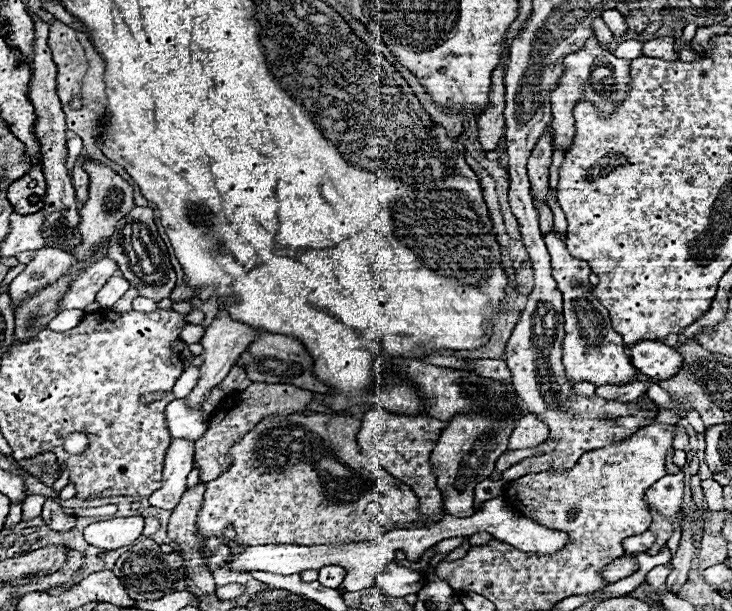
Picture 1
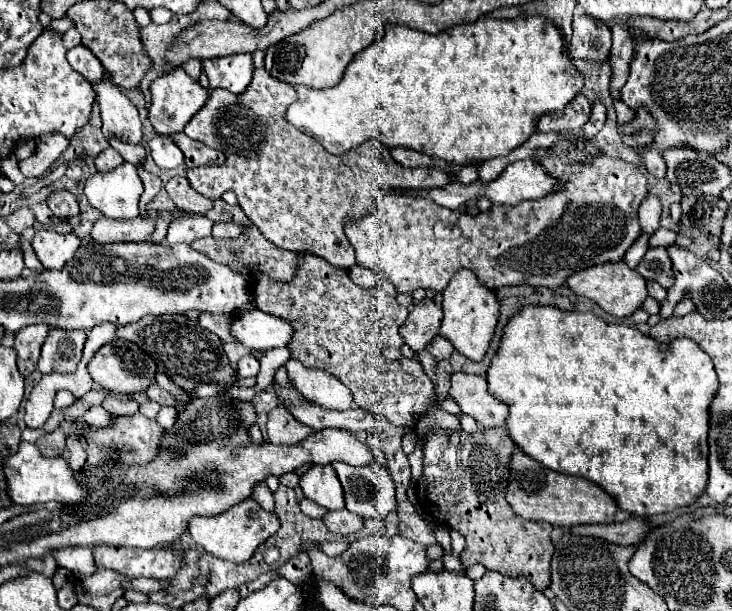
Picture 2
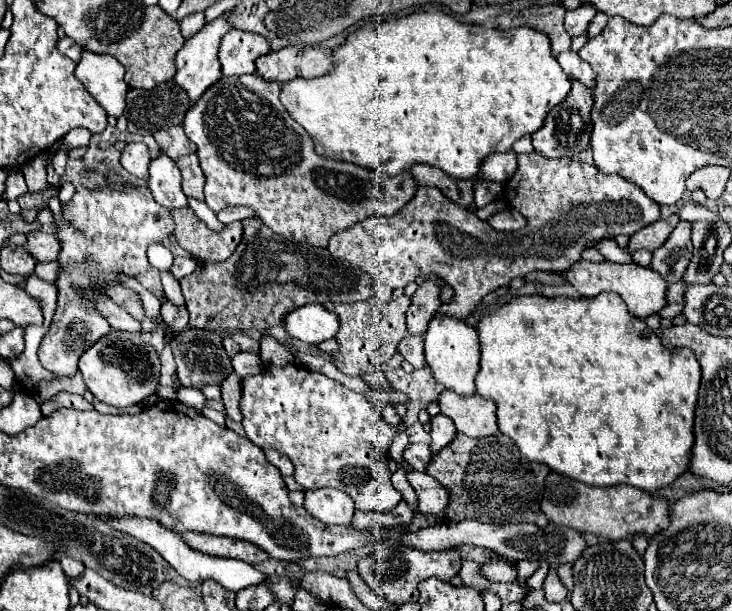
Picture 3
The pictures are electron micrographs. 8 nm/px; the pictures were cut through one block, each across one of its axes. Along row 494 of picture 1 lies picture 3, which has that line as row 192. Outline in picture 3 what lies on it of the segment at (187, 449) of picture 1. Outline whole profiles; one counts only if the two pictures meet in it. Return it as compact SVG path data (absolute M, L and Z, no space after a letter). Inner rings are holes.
M160 154L150 162L148 190L164 208L176 210L186 206L186 196L182 192L180 182L180 170L176 168L176 162L170 156Z

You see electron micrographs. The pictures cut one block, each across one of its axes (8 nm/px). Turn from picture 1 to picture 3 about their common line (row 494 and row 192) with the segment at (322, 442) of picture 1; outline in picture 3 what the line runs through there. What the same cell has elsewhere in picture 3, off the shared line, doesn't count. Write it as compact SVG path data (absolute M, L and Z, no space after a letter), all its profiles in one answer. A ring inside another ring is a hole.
M256 74L220 78L212 88L208 88L208 92L204 92L200 102L186 112L184 130L186 136L198 146L200 166L206 176L204 194L210 210L218 212L226 206L248 206L254 208L256 218L260 218L276 234L288 240L294 238L296 242L326 248L330 236L340 232L340 228L348 228L374 214L392 216L408 200L412 200L418 184L412 180L408 170L398 176L384 176L382 172L372 172L370 168L318 156L308 132L296 124L282 106L278 98L280 90L280 82L266 82Z

